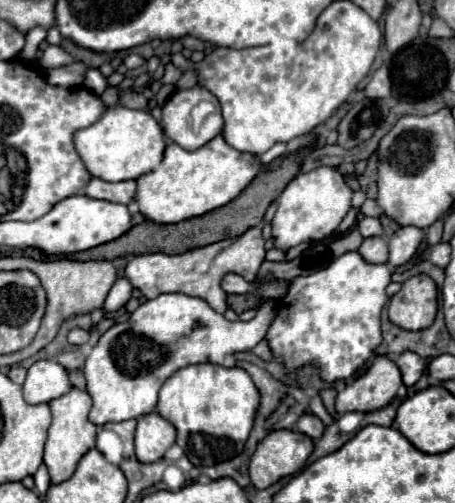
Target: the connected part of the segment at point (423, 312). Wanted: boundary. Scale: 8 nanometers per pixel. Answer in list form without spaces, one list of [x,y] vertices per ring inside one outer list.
[[[426,274],[408,278],[400,292],[390,298],[388,314],[394,324],[406,330],[428,328],[438,312],[438,288]]]

